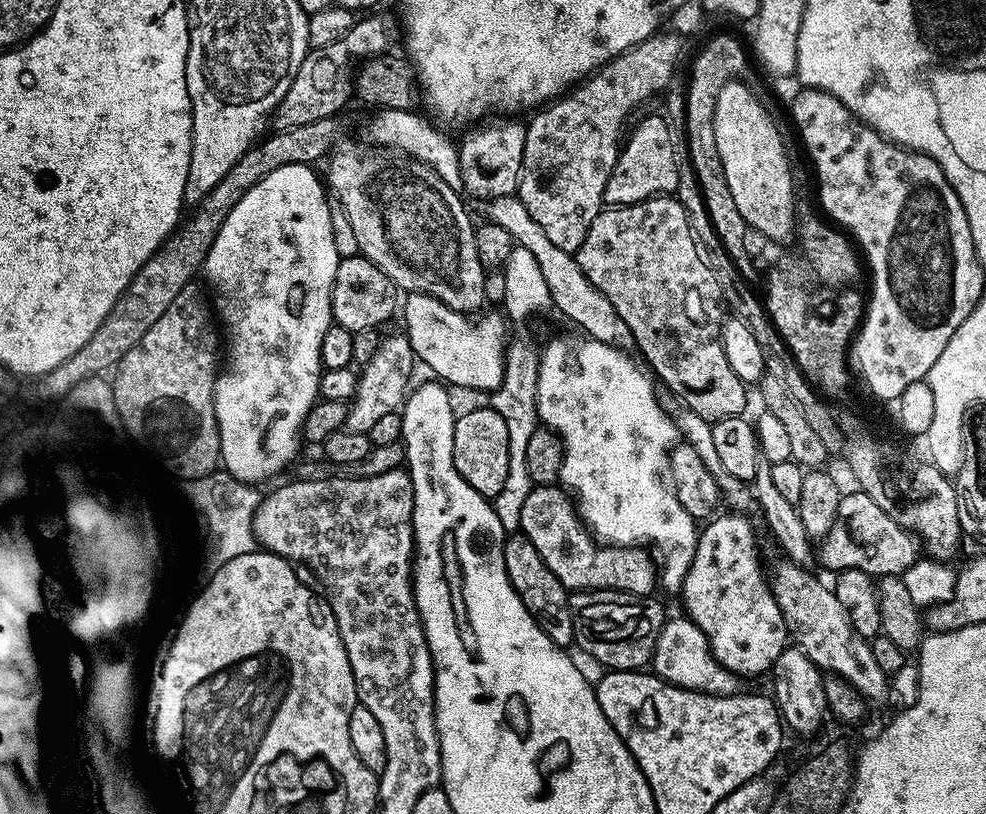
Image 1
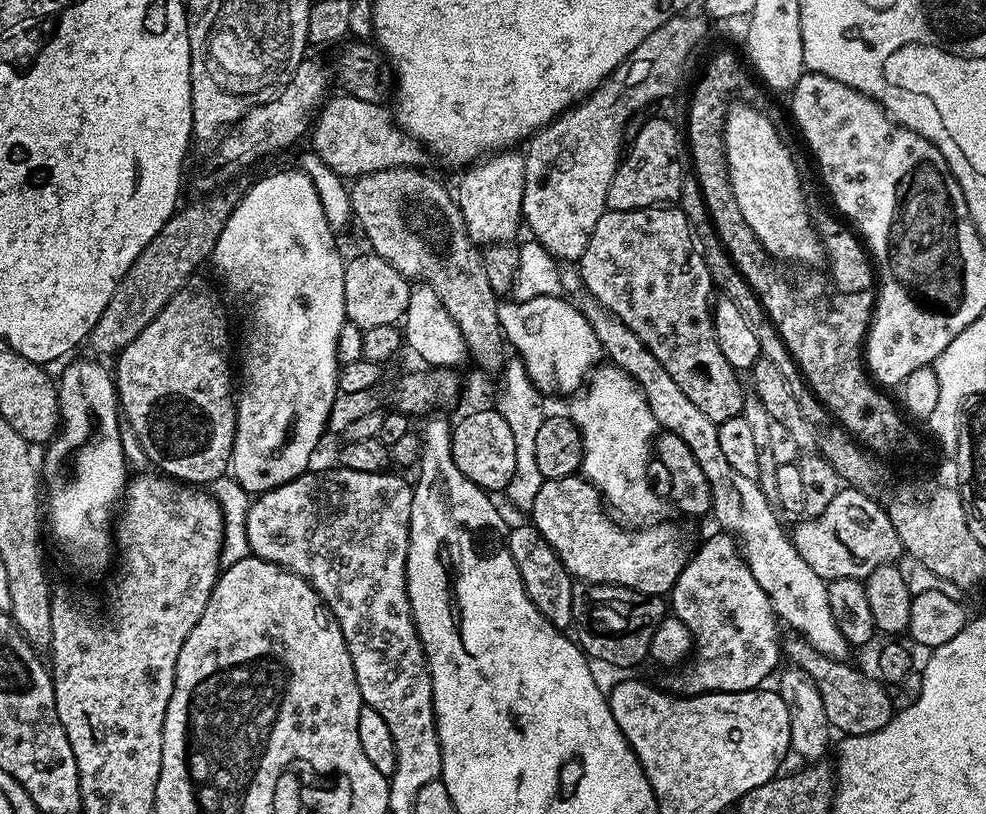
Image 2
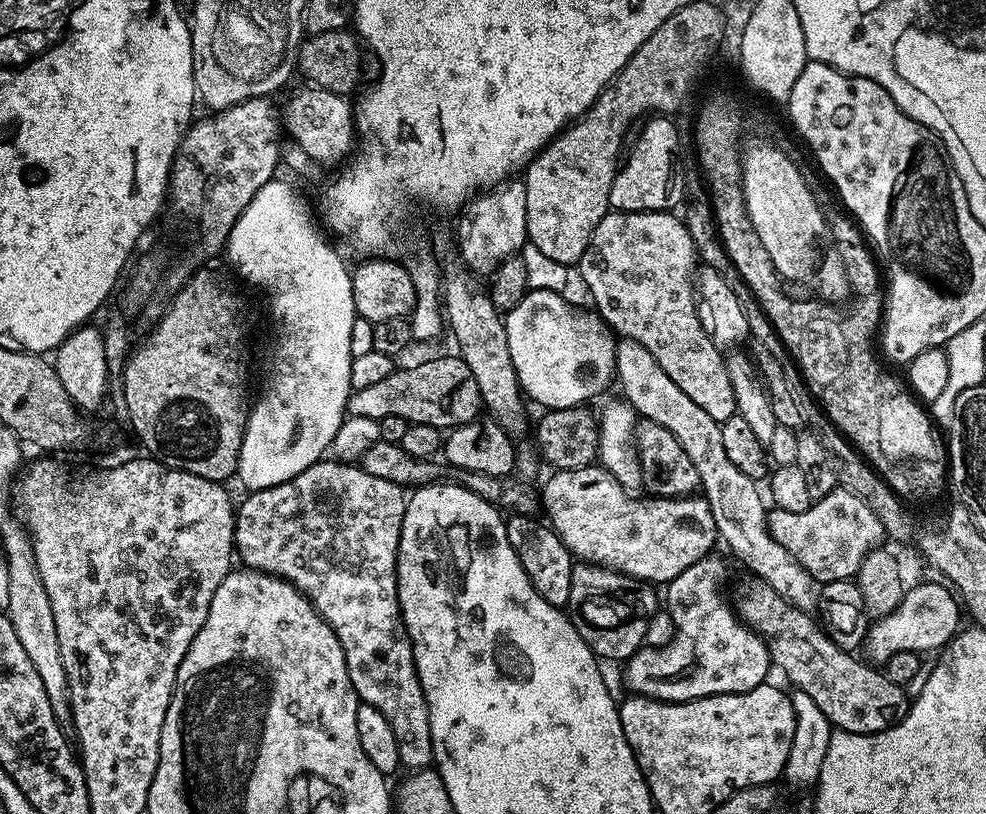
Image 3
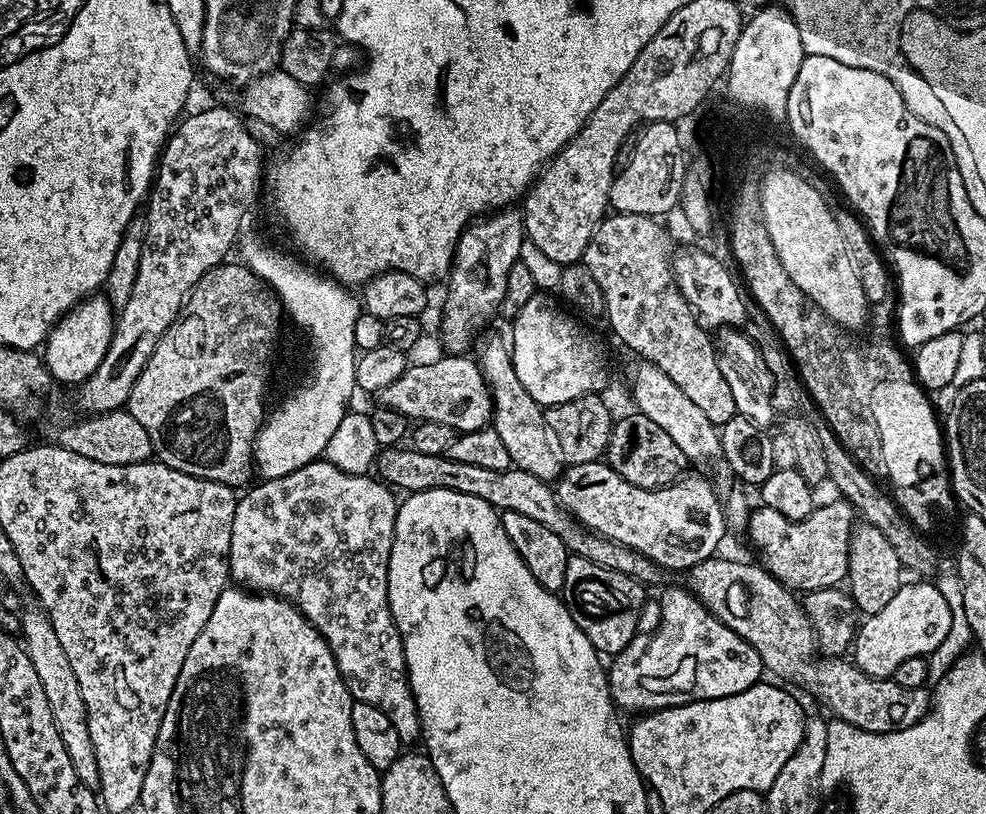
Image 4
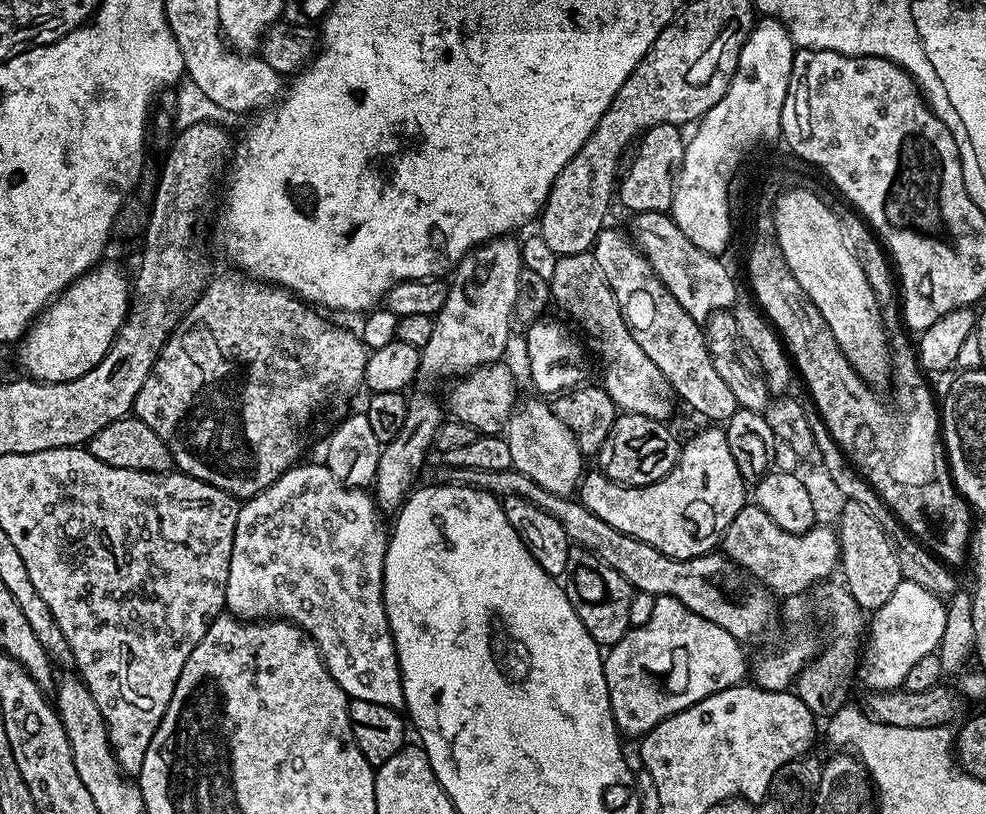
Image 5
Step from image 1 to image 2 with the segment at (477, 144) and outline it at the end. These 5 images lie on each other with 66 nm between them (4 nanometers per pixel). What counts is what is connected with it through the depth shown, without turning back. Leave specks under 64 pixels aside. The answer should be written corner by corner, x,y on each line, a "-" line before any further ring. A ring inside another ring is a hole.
505,150
493,152
465,167
460,180
460,185
454,188
456,204
464,219
464,225
472,243
477,246
489,244
503,244
515,241
516,235
522,232
522,194
526,190
526,166
524,165
524,153
520,150

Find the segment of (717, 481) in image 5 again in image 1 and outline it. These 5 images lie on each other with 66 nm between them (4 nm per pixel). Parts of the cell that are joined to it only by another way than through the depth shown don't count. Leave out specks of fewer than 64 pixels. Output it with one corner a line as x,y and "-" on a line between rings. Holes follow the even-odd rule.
550,484
532,487
522,507
519,531
538,550
538,554
542,554
546,566
554,570
554,576
566,589
629,592
635,596
652,596
657,591
657,561
643,547
598,546
580,519
573,497
563,487

